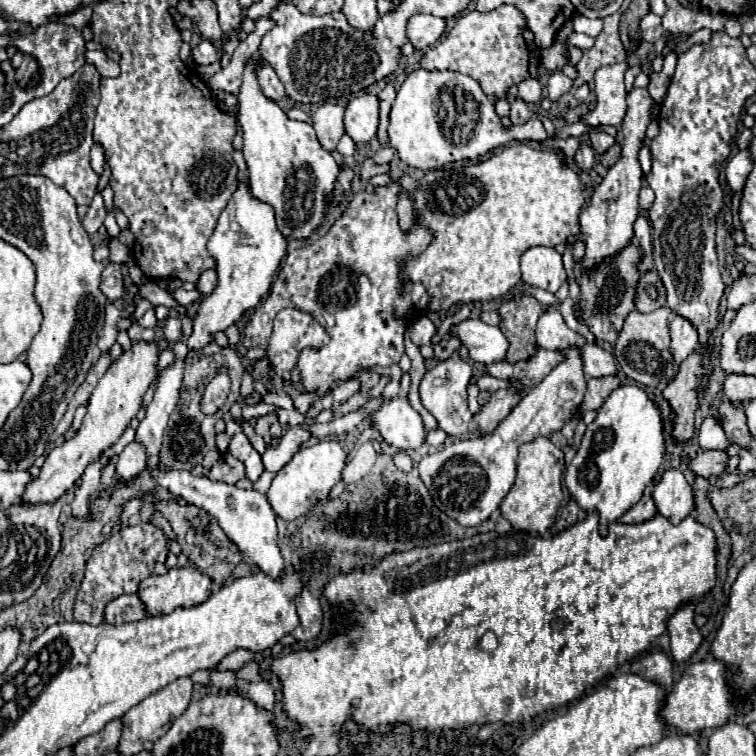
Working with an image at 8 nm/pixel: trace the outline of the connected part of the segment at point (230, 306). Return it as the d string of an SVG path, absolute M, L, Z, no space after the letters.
M240 183L218 217L216 229L208 239L208 251L216 259L218 287L212 295L204 297L198 307L194 331L186 341L188 349L202 349L212 341L214 331L224 331L228 325L234 325L244 311L260 303L272 285L272 277L282 257L286 255L286 239L276 227L272 205L256 199L248 183Z

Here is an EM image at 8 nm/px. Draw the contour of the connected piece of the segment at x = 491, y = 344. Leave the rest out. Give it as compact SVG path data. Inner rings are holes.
M466 319L452 327L452 333L468 347L470 359L480 363L504 361L510 345L500 327L486 325L480 319Z

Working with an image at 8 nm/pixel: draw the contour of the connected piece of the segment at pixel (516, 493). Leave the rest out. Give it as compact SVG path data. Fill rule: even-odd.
M520 445L518 447L518 475L516 483L504 497L500 511L506 521L516 531L526 531L534 535L544 535L556 521L556 513L562 501L562 475L564 475L564 455L558 447L550 445Z

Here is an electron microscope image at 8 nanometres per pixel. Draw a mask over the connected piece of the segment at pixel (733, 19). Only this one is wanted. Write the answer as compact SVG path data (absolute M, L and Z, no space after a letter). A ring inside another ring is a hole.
M724 15L726 17L726 24L724 25L724 33L730 35L730 37L740 37L740 21L738 21L738 15Z

